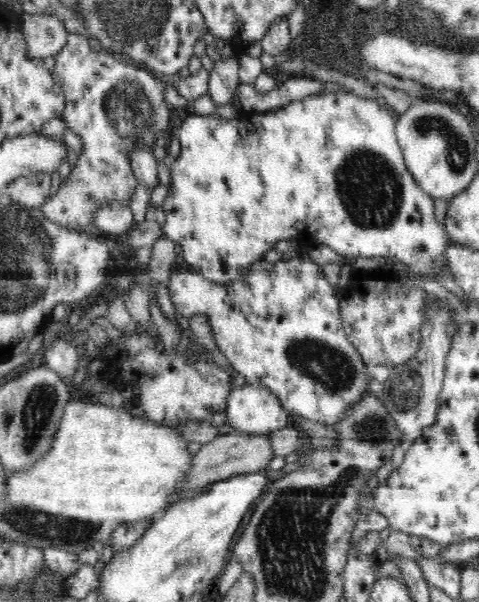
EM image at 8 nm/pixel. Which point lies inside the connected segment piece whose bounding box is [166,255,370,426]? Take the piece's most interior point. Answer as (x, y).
(279, 325)

